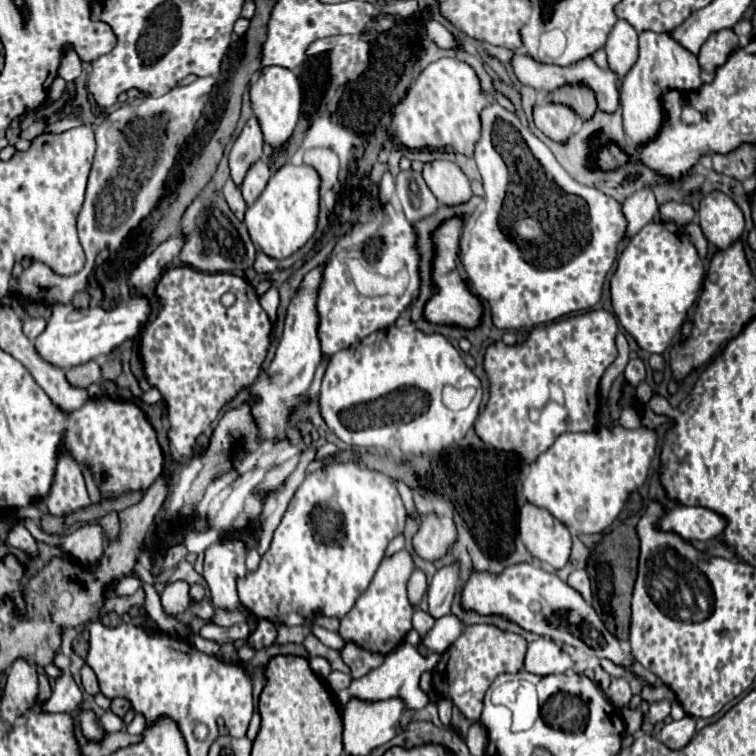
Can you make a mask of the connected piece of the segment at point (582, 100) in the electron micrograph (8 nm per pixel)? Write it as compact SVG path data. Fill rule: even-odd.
M566 84L564 88L556 88L556 92L552 92L552 102L570 106L584 120L592 118L596 112L596 96L592 96L592 90L584 88L584 84Z

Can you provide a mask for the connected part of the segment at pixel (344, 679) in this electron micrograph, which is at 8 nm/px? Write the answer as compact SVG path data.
M332 671L327 679L334 692L348 688L352 681L352 677L349 674L338 671Z

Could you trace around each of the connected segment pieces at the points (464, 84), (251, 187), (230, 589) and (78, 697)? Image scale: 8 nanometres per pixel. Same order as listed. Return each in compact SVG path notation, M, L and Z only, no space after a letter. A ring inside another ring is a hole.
M440 58L438 62L432 62L424 72L420 72L410 86L406 98L394 108L392 128L390 134L398 138L400 146L406 146L410 150L422 150L422 148L454 148L454 152L472 156L474 144L480 138L480 110L490 104L488 96L480 90L480 82L476 72L456 58Z
M258 160L248 170L248 174L244 178L244 184L242 184L242 196L244 196L248 206L252 206L258 200L258 196L262 194L262 190L268 184L268 178L270 178L270 170L268 170L268 164L264 160Z
M240 540L212 544L204 556L202 576L212 592L212 604L228 610L242 610L236 592L236 578L246 576L246 546Z
M70 674L56 680L50 700L44 704L46 712L74 712L82 706L82 690L76 686Z

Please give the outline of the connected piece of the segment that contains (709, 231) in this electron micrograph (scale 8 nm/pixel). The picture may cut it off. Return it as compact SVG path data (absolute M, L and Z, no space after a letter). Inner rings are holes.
M710 192L700 202L700 228L708 242L724 250L742 236L744 216L736 202L724 192Z

